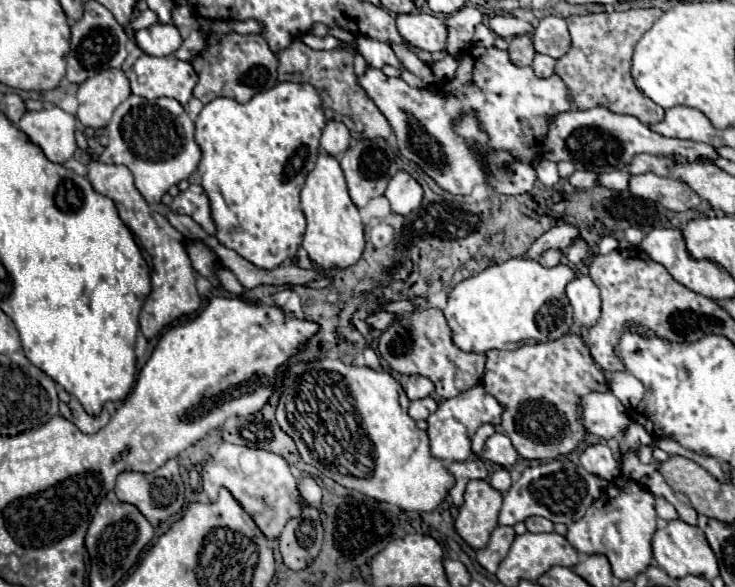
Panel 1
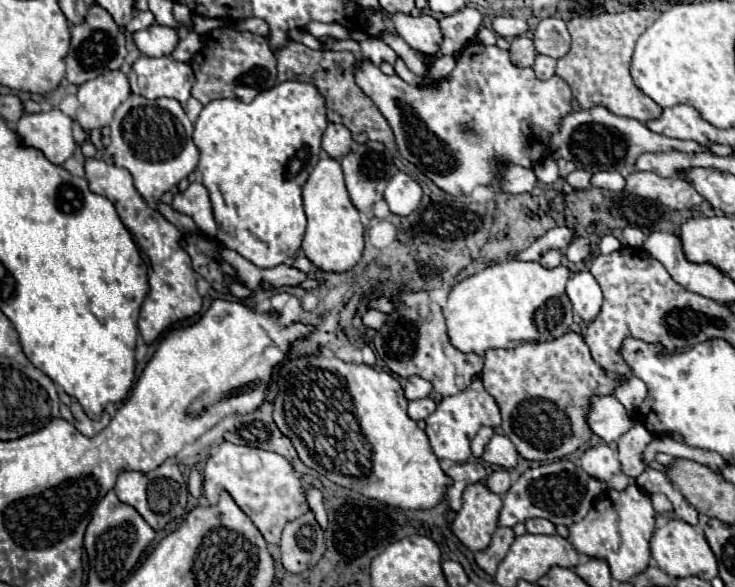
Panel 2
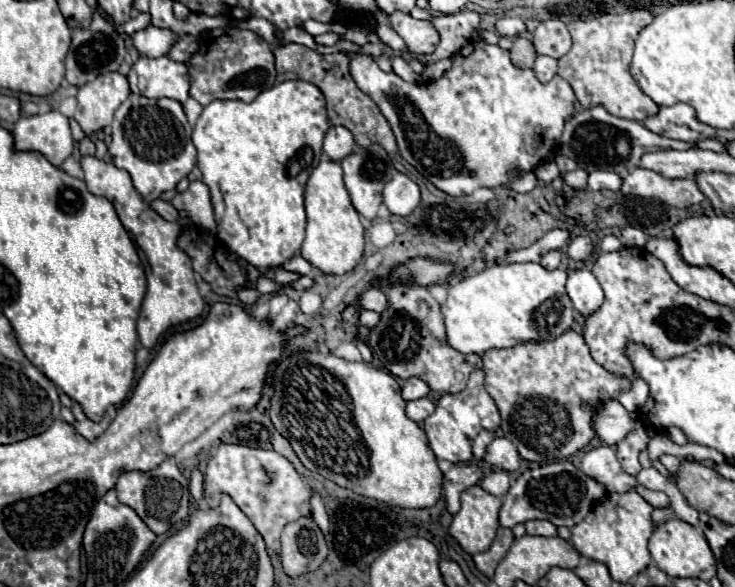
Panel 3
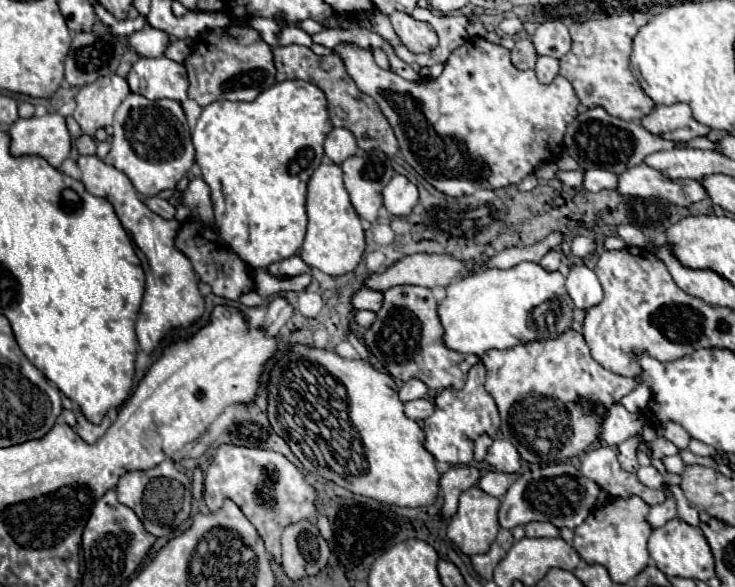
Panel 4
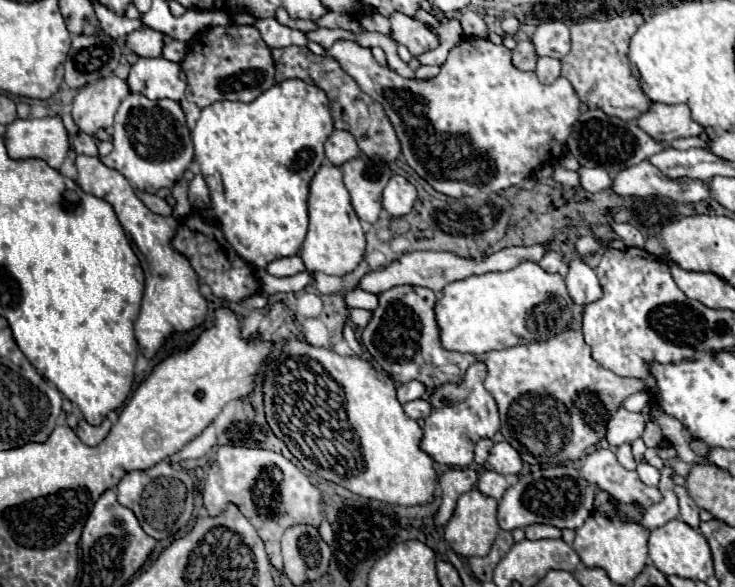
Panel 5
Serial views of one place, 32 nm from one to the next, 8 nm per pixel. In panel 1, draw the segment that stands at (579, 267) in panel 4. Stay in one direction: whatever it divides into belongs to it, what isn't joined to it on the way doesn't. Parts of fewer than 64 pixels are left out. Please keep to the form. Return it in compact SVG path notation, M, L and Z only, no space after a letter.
M578 274L568 282L566 294L574 308L574 318L582 326L592 326L600 316L600 290L588 274Z

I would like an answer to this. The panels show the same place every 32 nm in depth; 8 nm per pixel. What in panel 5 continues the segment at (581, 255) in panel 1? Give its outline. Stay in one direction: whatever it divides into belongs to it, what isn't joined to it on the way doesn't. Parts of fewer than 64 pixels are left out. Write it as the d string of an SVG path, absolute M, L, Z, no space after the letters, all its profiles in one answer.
M586 236L586 238L578 238L576 242L576 252L578 254L594 254L594 252L600 252L602 248L602 242L596 238L596 236Z

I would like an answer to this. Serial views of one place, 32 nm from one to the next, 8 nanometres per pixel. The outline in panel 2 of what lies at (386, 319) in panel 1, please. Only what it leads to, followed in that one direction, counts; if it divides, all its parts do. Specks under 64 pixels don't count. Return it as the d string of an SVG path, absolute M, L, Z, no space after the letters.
M368 310L364 316L362 316L362 324L366 326L366 328L380 328L380 324L384 324L384 316L386 314L382 314L382 312L376 312L376 310Z

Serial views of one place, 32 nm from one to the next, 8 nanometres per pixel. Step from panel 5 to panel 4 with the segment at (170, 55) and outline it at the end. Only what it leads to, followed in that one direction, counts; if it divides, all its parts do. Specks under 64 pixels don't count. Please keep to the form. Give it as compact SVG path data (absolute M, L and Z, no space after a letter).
M170 40L164 56L174 60L174 62L184 62L186 56L190 54L190 40Z

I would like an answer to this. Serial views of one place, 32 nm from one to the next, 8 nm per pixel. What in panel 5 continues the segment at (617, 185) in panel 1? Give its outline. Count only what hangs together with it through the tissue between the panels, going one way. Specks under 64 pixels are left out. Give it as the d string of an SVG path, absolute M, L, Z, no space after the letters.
M578 168L578 176L580 176L580 186L588 192L600 192L604 188L612 186L612 178L608 172L604 172L602 168Z

